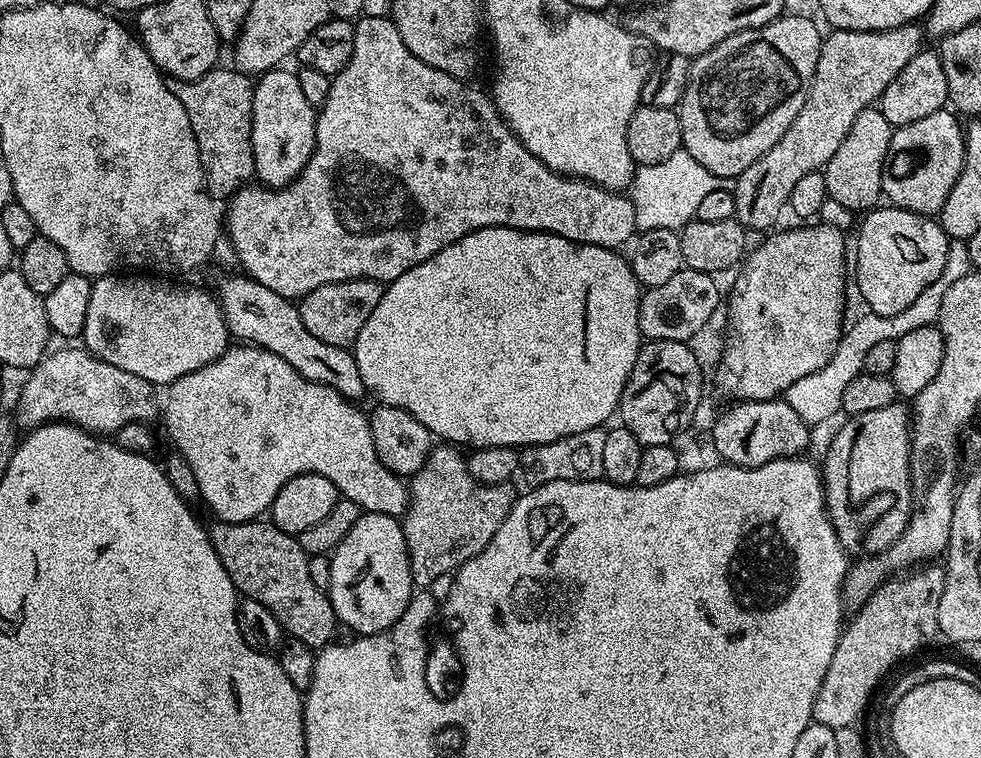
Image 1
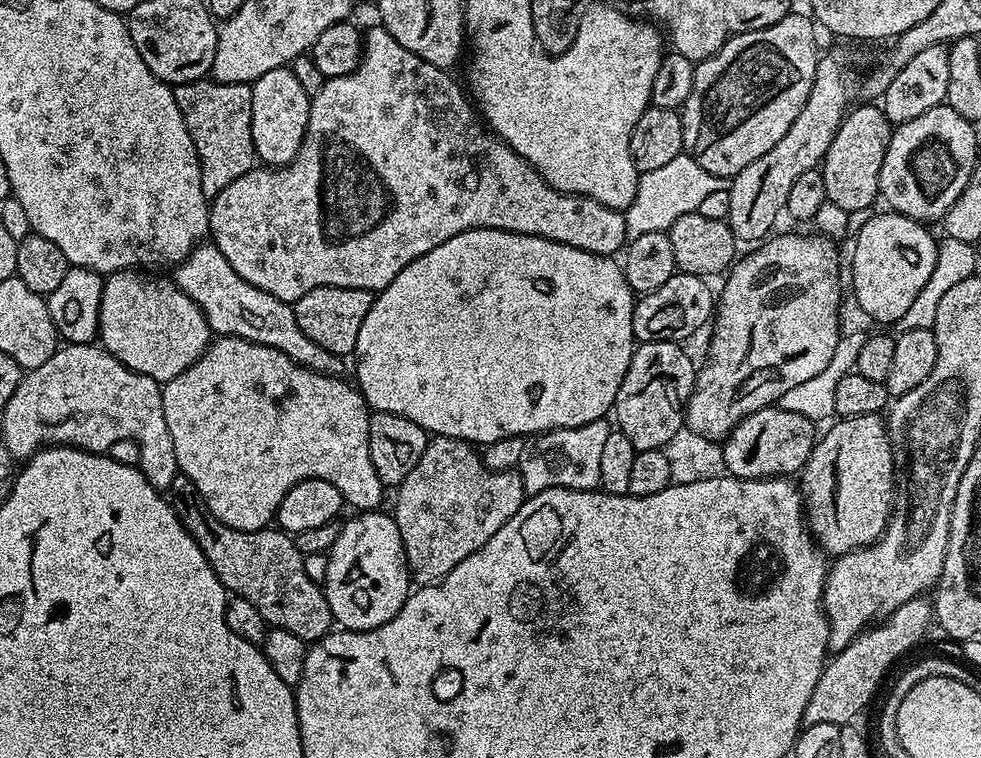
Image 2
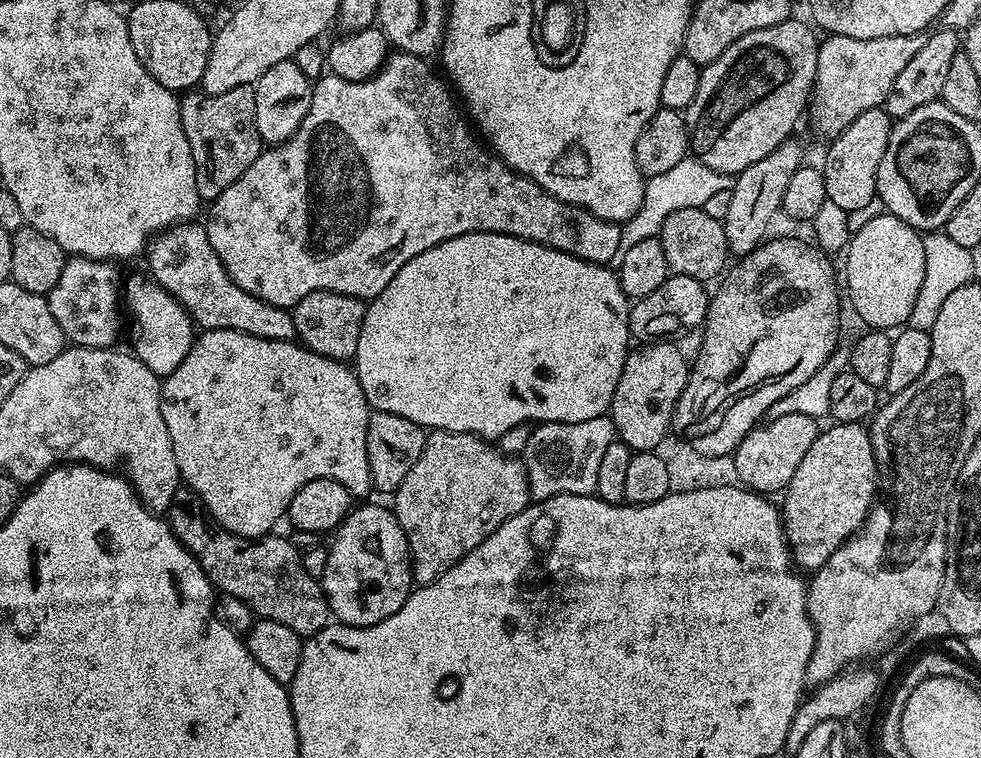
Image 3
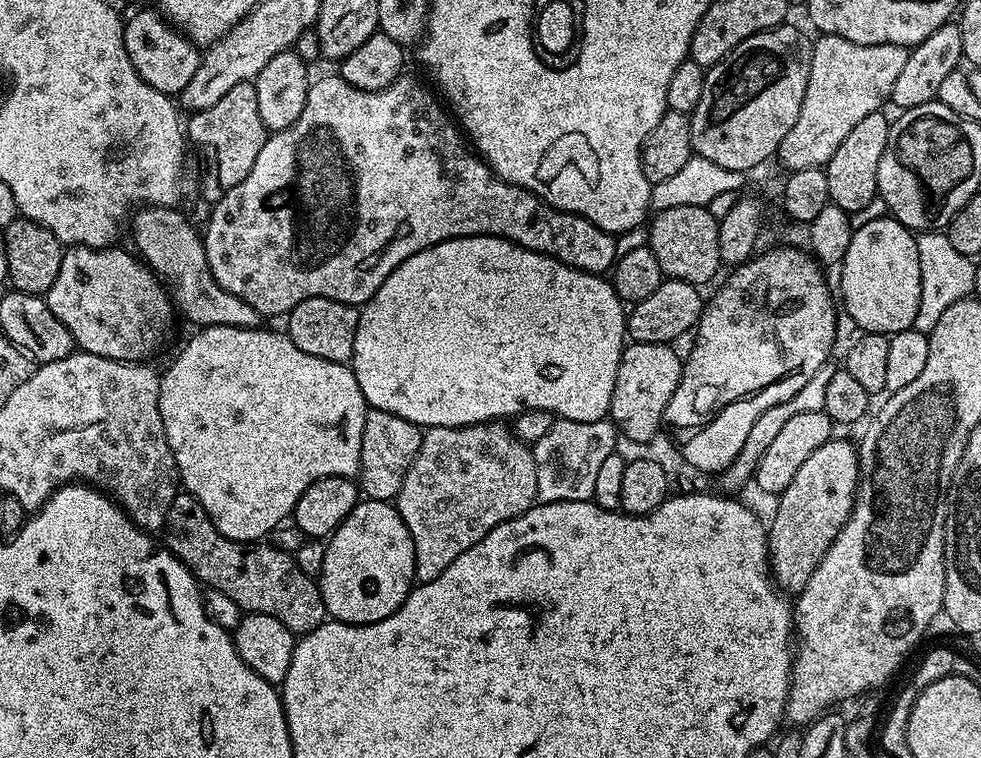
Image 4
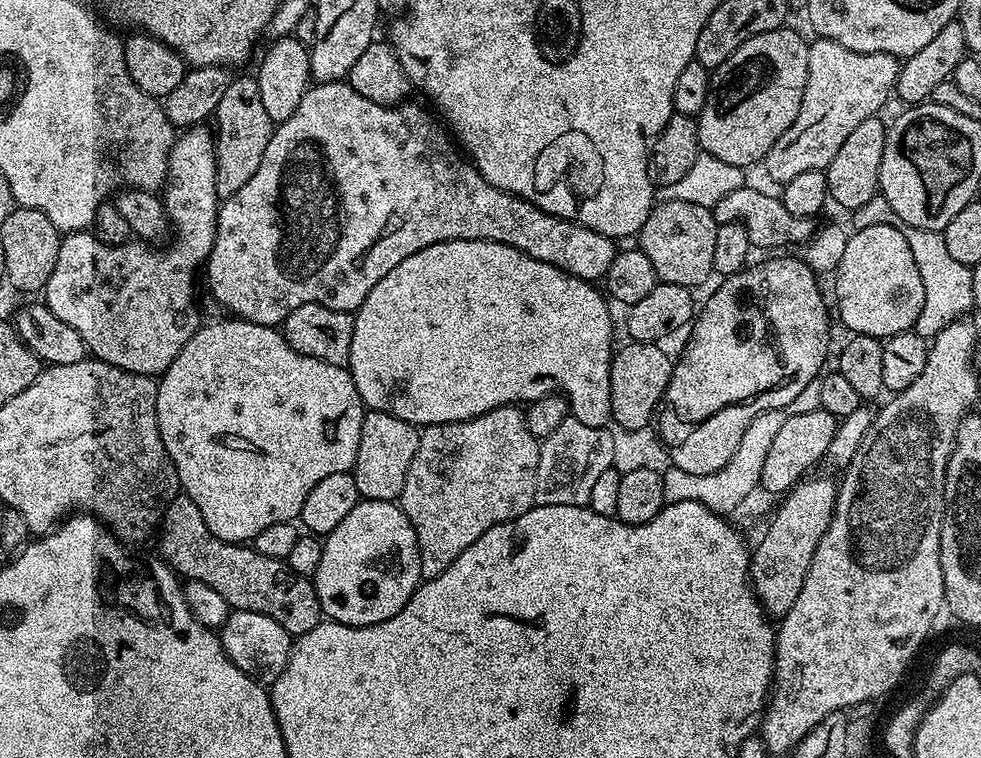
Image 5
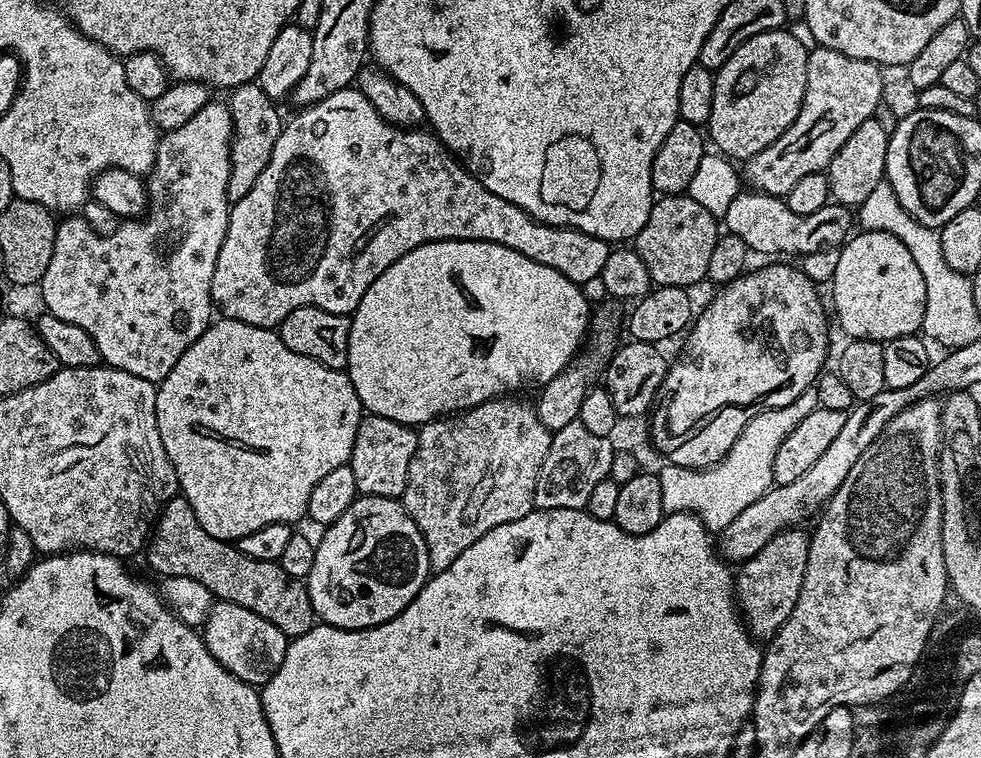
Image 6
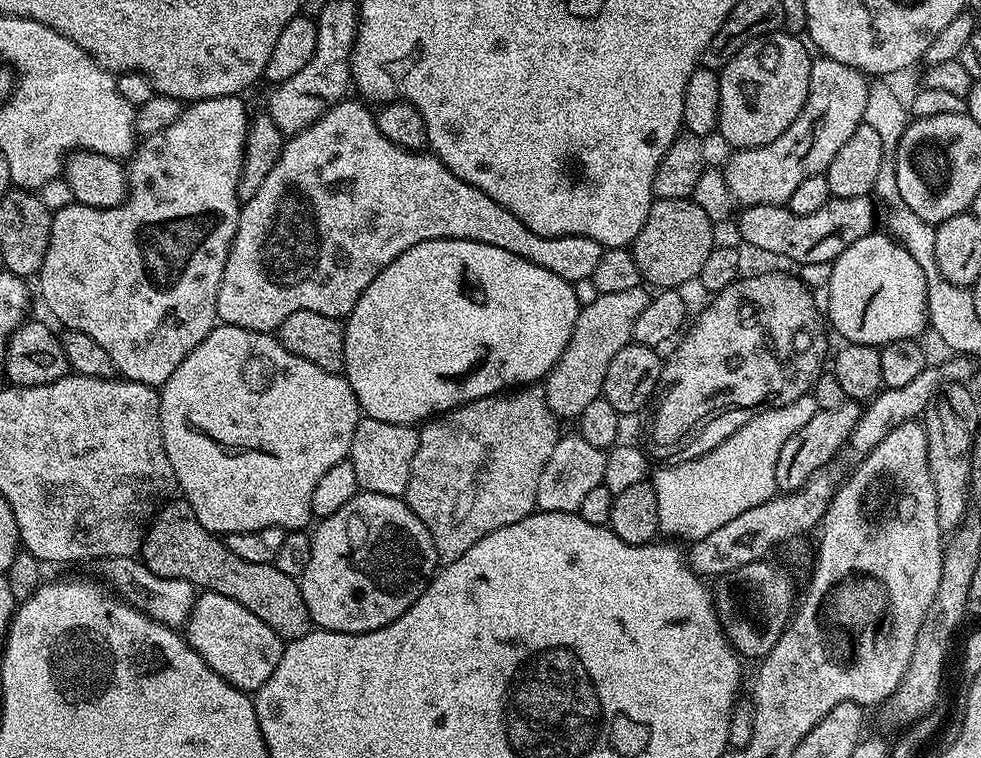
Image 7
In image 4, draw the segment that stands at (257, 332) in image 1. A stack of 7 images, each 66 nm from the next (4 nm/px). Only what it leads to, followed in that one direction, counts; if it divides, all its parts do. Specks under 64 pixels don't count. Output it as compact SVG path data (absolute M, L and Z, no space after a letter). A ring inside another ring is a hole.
M140 206L135 209L130 225L132 224L132 240L136 243L135 251L139 259L143 260L167 285L175 309L190 323L196 324L192 326L257 327L262 320L260 313L254 310L254 306L246 306L246 302L222 290L208 265L201 229L199 227L196 229L182 213L176 211L180 210L175 207L151 206Z

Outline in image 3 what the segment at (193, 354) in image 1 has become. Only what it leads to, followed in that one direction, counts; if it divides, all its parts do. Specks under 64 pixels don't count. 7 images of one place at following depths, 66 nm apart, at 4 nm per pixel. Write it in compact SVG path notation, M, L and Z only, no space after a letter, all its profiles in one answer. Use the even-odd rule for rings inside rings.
M151 275L132 276L123 281L122 304L132 319L131 351L158 377L168 376L192 349L194 325L188 311Z

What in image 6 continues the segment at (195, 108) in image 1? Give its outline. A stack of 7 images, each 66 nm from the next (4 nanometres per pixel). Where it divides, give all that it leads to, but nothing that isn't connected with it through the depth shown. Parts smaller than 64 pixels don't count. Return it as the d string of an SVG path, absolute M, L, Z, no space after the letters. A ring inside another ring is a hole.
M259 83L243 84L231 89L227 97L228 109L232 111L232 145L230 146L230 180L226 182L226 194L229 201L234 202L244 197L258 182L258 174L266 170L266 162L274 154L274 145L278 142L278 134L283 130L285 121L280 120L277 101L272 100L262 90Z

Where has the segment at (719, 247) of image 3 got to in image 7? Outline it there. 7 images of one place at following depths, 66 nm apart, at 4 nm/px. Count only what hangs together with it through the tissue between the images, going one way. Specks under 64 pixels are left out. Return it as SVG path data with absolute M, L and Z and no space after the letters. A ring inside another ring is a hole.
M694 199L656 200L642 230L638 230L630 245L641 281L656 290L680 290L685 287L683 284L695 281L717 243L712 229L714 223Z

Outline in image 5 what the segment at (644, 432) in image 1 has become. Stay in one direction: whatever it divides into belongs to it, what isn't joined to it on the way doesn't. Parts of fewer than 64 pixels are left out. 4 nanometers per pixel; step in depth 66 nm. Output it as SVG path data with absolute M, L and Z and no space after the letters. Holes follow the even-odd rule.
M628 342L625 348L617 347L612 354L610 366L610 406L615 426L626 430L642 431L653 423L664 398L664 391L672 377L673 361L668 358L654 342Z

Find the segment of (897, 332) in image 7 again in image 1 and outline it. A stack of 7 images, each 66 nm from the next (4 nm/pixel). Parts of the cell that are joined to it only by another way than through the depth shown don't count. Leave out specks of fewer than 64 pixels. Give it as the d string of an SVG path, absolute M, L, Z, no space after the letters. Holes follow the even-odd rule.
M877 206L863 217L860 224L860 233L856 236L856 288L860 296L865 300L867 311L879 316L893 316L902 314L938 274L946 266L946 254L948 253L949 239L941 230L935 219L922 216L918 212L911 212L905 208L895 206Z

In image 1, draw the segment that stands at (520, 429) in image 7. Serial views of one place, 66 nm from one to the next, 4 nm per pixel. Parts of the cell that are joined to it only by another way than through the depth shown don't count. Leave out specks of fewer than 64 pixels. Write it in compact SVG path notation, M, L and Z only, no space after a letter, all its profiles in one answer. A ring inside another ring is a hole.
M456 446L433 447L426 462L410 480L408 508L404 511L402 523L410 558L412 582L420 590L432 586L428 584L442 579L444 575L447 577L449 574L455 573L457 568L462 567L466 561L478 555L492 541L498 526L502 526L506 514L510 514L512 505L516 502L517 493L512 492L511 483L483 484L475 480L468 469L465 453L460 452L463 451Z

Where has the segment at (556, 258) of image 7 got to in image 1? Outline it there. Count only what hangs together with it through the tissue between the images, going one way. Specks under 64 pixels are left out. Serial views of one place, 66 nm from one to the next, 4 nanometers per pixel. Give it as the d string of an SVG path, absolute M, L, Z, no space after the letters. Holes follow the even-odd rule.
M361 15L355 21L354 54L351 62L332 77L330 94L326 102L316 113L316 141L310 154L310 162L296 175L296 179L288 183L286 188L270 188L267 186L245 186L227 201L226 236L236 251L236 260L243 271L252 280L257 280L266 290L274 290L274 294L282 294L287 300L299 301L306 294L318 290L318 286L326 286L330 282L343 280L378 280L391 282L397 280L406 270L426 262L438 250L458 242L471 232L480 228L517 228L523 232L549 232L567 240L590 246L623 249L623 244L637 235L634 208L627 195L611 192L609 188L599 188L588 180L578 180L575 176L563 176L560 172L552 172L541 160L534 158L526 146L512 133L510 126L496 111L496 105L487 91L479 92L476 88L467 88L465 81L458 76L451 76L442 70L434 70L434 66L426 66L422 58L414 58L410 50L406 50L406 42L402 42L402 34L394 26L388 16Z

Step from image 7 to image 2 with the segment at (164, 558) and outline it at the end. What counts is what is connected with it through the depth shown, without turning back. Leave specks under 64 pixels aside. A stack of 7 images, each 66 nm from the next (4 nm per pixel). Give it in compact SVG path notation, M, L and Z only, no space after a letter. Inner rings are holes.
M179 474L174 478L170 496L172 508L182 526L186 526L190 538L198 542L202 554L206 554L206 562L210 562L214 574L218 574L222 586L232 596L246 598L246 602L251 602L272 628L290 630L290 634L306 642L320 640L333 631L332 611L324 597L324 589L310 582L304 565L305 555L299 552L295 539L289 533L276 526L253 532L234 530L218 522L218 518L214 518L204 505L203 498L196 493L194 482Z

